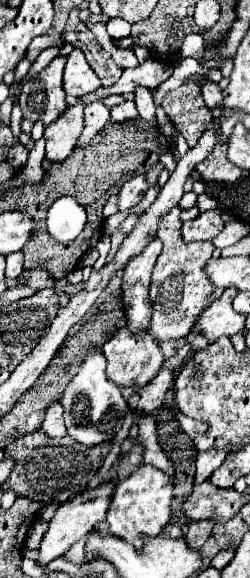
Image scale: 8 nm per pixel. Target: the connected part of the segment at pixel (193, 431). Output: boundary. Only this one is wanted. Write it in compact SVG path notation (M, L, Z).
M181 412L176 414L176 419L185 433L187 433L191 438L195 435L205 433L207 430L207 425L203 422L194 421L189 417L183 415Z

